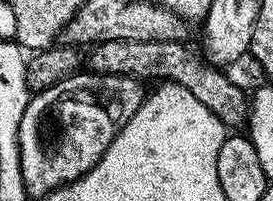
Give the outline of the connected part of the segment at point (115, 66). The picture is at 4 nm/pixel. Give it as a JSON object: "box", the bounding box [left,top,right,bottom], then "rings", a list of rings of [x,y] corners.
{"box":[90,41,249,129],"rings":[[[105,41],[94,44],[91,55],[90,70],[97,75],[129,75],[132,79],[148,81],[166,81],[185,85],[209,109],[209,113],[216,115],[228,129],[239,129],[249,119],[249,95],[248,92],[237,89],[233,81],[220,68],[213,63],[208,63],[202,54],[193,52],[187,48],[186,42],[158,43],[157,41]]]}

